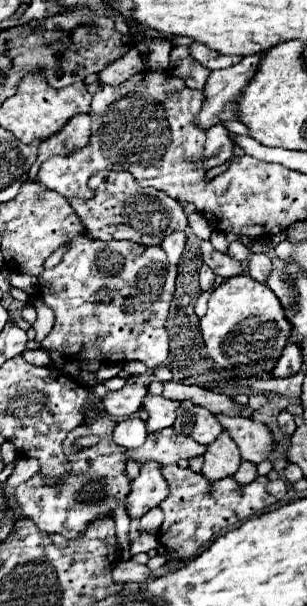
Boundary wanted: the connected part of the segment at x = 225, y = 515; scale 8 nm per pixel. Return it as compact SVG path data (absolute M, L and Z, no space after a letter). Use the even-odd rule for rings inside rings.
M179 465L163 467L163 477L167 479L171 493L159 505L161 511L165 513L165 521L159 529L159 543L165 545L167 549L173 549L181 561L193 559L217 535L247 521L249 517L265 513L271 505L277 503L277 499L265 491L267 477L257 477L253 483L243 487L235 483L233 477L209 483L207 479L203 479L201 473L181 469Z

